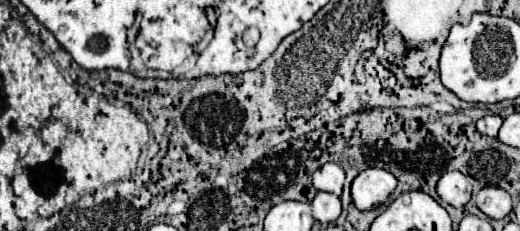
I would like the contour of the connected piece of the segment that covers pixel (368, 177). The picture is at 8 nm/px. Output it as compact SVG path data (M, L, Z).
M366 168L352 180L352 202L358 210L382 206L396 188L396 178L382 168Z

